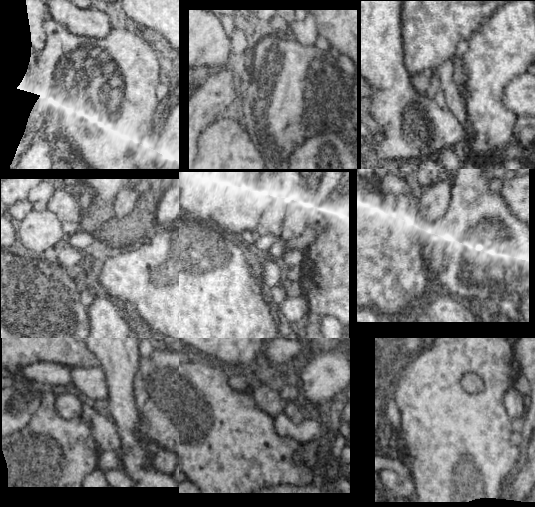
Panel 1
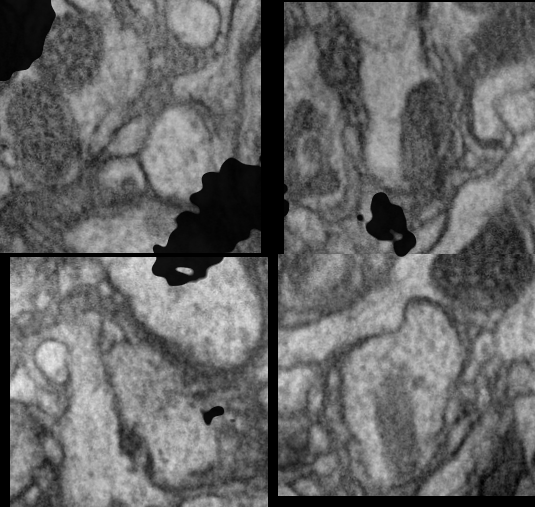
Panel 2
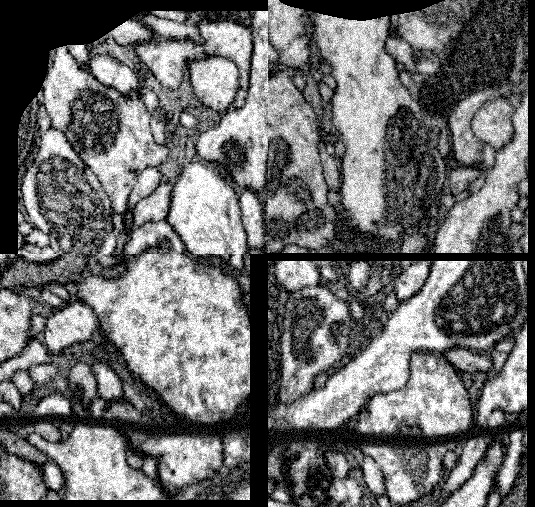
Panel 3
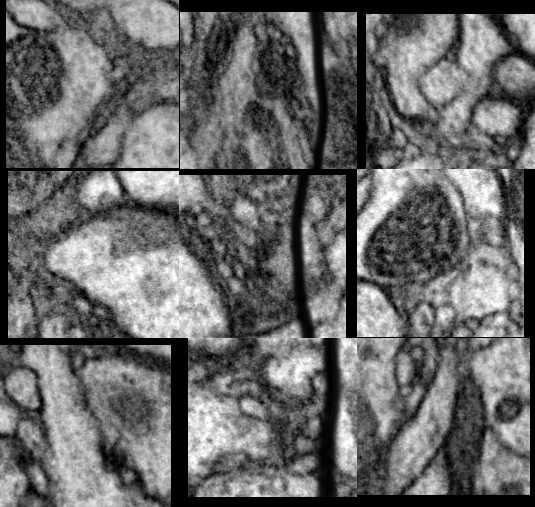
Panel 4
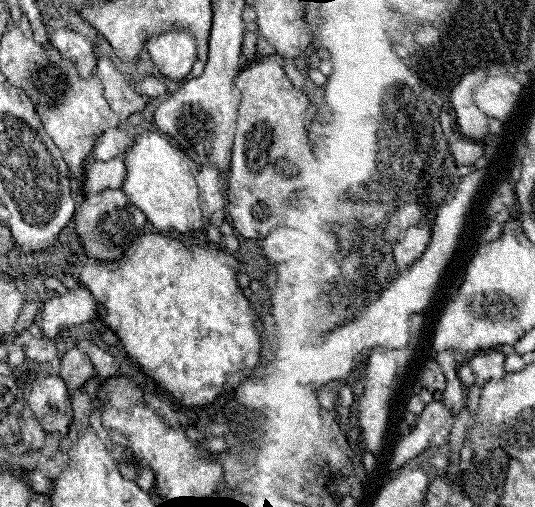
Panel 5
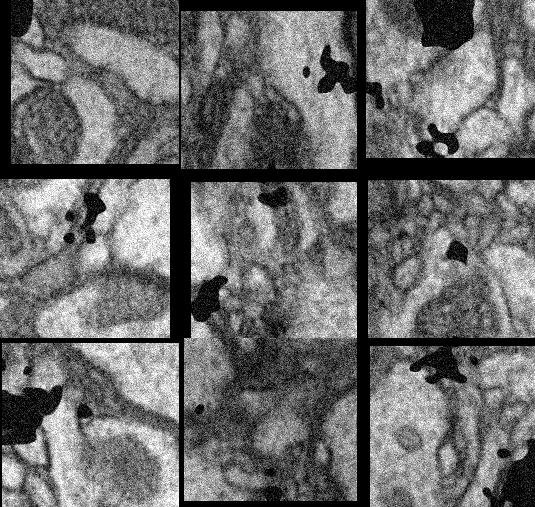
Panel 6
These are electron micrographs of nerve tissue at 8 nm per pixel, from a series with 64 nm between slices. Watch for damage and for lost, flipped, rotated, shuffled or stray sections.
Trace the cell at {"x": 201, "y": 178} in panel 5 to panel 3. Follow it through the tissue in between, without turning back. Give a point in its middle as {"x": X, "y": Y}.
{"x": 253, "y": 211}

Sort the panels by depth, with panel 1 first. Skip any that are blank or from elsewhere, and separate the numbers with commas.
1, 6, 4, 2, 3, 5

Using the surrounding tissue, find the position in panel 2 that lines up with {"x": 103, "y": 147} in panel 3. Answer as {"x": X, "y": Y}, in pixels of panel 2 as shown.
{"x": 78, "y": 76}

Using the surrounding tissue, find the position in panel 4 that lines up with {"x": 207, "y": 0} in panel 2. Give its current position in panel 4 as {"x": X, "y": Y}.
{"x": 169, "y": 1}

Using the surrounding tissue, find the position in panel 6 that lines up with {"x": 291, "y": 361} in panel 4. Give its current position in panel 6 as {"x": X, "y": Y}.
{"x": 275, "y": 431}

